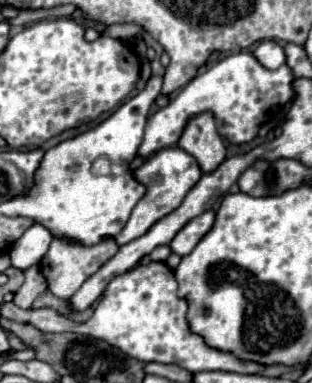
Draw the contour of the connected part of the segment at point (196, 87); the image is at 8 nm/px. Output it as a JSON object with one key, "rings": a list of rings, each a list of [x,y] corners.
{"rings":[[[248,52],[230,54],[216,62],[204,74],[192,78],[186,84],[186,88],[182,88],[178,96],[170,100],[168,106],[160,108],[156,114],[148,118],[144,128],[144,140],[136,154],[146,158],[156,150],[176,146],[188,120],[204,112],[214,114],[214,120],[218,124],[216,128],[222,138],[226,138],[230,144],[246,144],[256,138],[262,124],[272,122],[276,114],[292,100],[294,80],[296,76],[286,64],[282,64],[276,70],[268,70],[260,62],[256,62],[256,58]]]}

